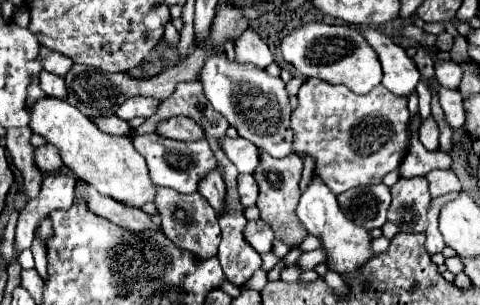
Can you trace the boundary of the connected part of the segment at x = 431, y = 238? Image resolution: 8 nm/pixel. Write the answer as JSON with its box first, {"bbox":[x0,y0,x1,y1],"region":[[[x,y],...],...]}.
{"bbox":[425,192,458,255],"region":[[[453,192],[445,196],[433,198],[431,203],[431,209],[429,209],[429,227],[425,231],[427,235],[427,241],[425,241],[425,247],[427,247],[427,253],[429,255],[435,255],[435,253],[441,253],[445,249],[445,241],[441,237],[441,231],[437,227],[437,219],[439,219],[439,209],[441,205],[448,201],[454,200],[458,196],[458,192]]]}

